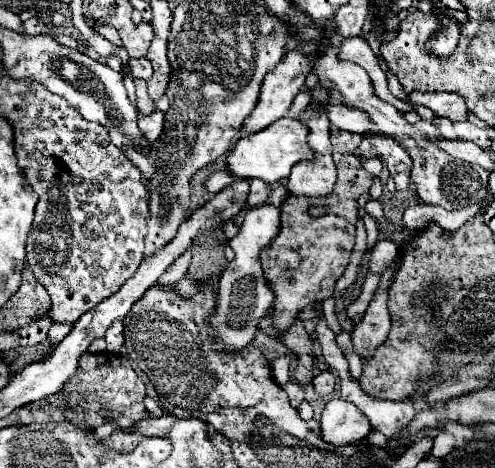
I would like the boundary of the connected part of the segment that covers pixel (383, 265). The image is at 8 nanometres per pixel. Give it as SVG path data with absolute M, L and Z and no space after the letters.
M380 241L380 243L376 243L376 247L372 251L368 269L376 271L376 273L384 273L388 269L388 265L392 265L396 255L398 255L398 247L392 241Z

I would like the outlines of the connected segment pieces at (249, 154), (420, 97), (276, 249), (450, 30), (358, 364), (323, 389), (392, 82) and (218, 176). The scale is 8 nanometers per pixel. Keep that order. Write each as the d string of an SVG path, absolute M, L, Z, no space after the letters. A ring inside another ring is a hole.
M282 117L258 133L240 137L236 141L234 149L228 153L228 159L226 159L228 167L226 169L238 179L258 177L258 179L274 185L282 177L290 175L290 169L294 163L312 157L312 151L308 149L308 143L306 143L306 135L308 135L308 129L298 129L298 119Z
M412 93L410 101L416 105L426 105L438 117L448 117L450 121L466 121L468 109L464 97L458 93Z
M332 129L330 141L334 145L334 165L338 169L338 181L334 191L326 197L296 197L288 195L280 207L280 233L274 237L270 247L260 251L260 263L264 267L264 275L270 281L270 287L276 295L274 299L274 329L284 333L296 319L296 315L312 303L326 301L334 295L336 281L344 273L348 265L348 257L354 247L354 223L358 217L358 197L366 193L372 185L372 175L362 167L354 149L360 145L364 137L356 137L354 133L344 133L340 129ZM310 205L326 205L330 213L312 219L308 215Z
M436 17L436 19L442 25L442 31L436 33L436 37L432 37L432 41L428 41L428 51L446 57L458 45L458 37L460 37L458 21L446 19L446 17Z
M350 353L346 359L348 359L348 373L350 373L350 377L354 381L360 381L360 375L362 375L362 361L360 361L360 357L356 353Z
M324 371L312 379L312 385L314 385L316 395L330 395L336 389L336 377L334 377L334 373Z
M387 69L386 76L388 79L388 87L390 92L400 100L409 103L407 95L404 93L402 86L400 85L396 76L391 73L390 69Z
M216 171L216 173L212 173L212 175L206 179L204 189L206 189L210 195L216 195L216 193L222 191L224 187L228 187L232 181L234 181L234 177L228 175L228 171Z

